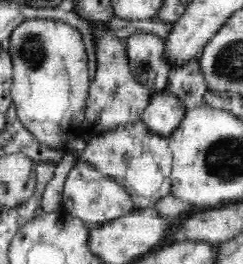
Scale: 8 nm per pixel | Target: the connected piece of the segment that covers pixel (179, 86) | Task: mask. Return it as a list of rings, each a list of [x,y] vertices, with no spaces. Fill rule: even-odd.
[[[198,57],[191,58],[187,65],[171,71],[166,90],[177,96],[187,109],[205,104],[206,83],[198,73]]]

